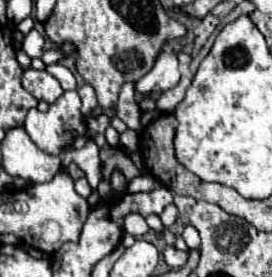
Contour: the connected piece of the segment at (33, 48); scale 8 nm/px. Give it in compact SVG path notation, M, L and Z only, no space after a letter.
M32 29L26 37L24 37L24 43L22 43L22 49L26 51L26 55L28 57L40 57L42 53L44 53L44 39L42 39L42 35L36 31L36 29Z

